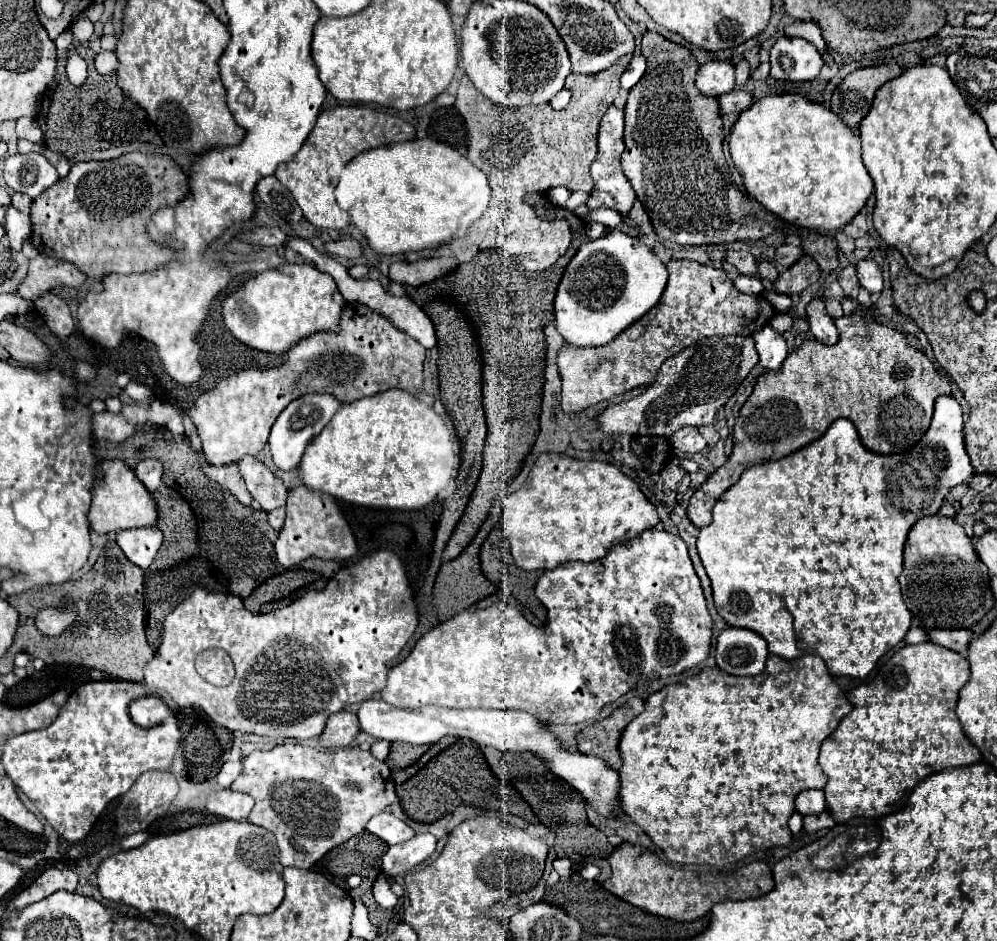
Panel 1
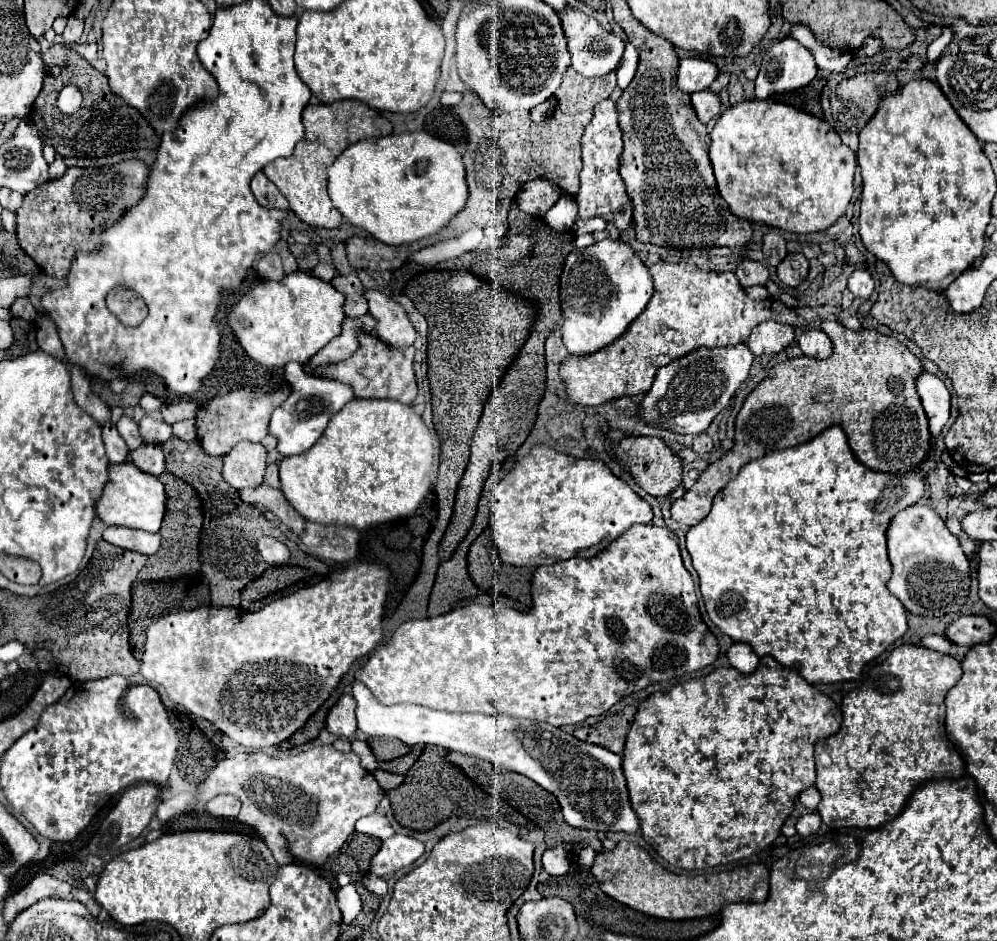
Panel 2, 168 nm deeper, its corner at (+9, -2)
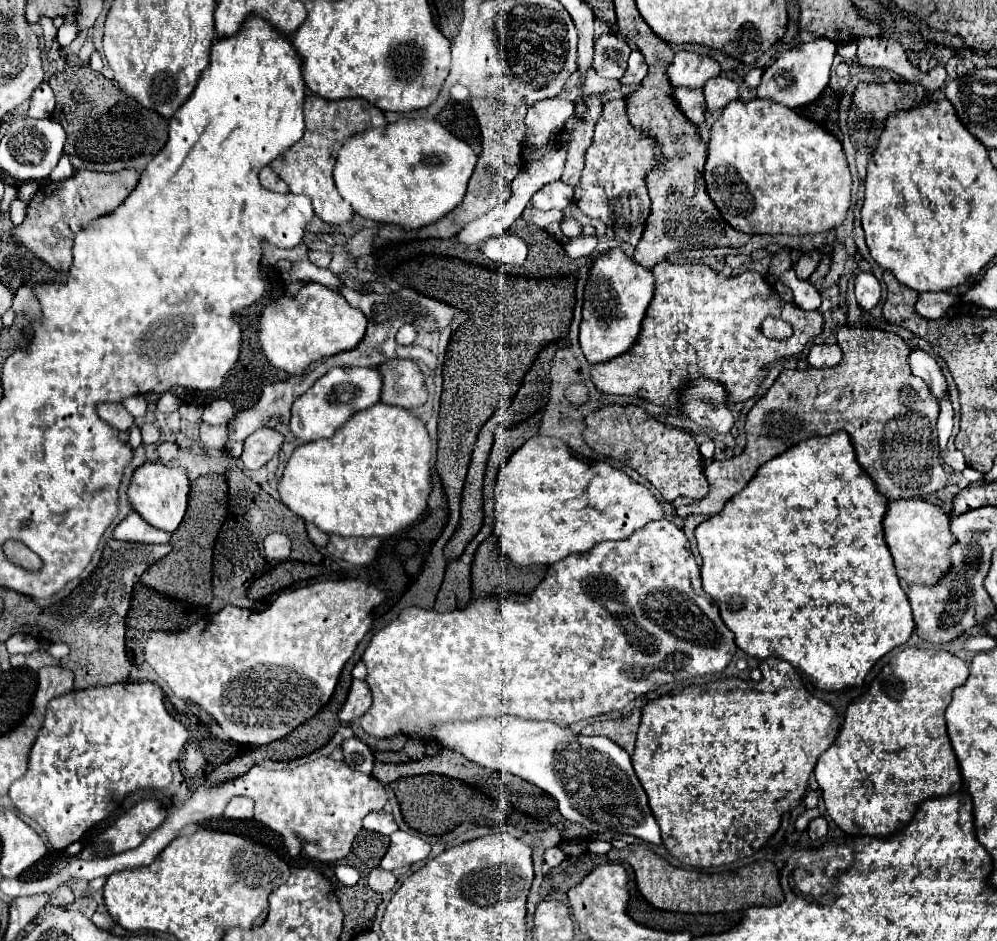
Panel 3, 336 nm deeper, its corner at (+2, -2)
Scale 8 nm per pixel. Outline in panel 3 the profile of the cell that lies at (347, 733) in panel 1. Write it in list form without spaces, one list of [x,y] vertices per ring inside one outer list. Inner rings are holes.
[[[353,681],[351,689],[349,689],[349,695],[347,695],[347,701],[345,705],[339,709],[339,719],[343,723],[351,723],[355,719],[359,719],[369,707],[371,707],[371,691],[367,687],[365,681]]]

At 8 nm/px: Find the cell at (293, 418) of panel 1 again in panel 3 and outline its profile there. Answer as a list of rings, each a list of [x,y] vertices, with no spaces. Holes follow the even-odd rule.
[[[331,367],[305,395],[295,399],[289,419],[291,433],[303,443],[329,439],[355,411],[375,405],[379,401],[379,395],[381,375],[375,367]]]

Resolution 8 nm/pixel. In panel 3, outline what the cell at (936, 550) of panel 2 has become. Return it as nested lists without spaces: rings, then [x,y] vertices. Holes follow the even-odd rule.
[[[897,499],[889,501],[885,519],[885,541],[895,559],[897,577],[907,585],[933,585],[939,583],[953,565],[949,559],[949,547],[957,543],[949,531],[949,517],[939,507],[925,499]]]

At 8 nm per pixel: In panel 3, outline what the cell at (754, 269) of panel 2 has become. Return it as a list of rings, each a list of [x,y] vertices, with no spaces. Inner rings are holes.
[[[793,268],[785,271],[781,277],[775,277],[775,275],[767,273],[767,281],[771,285],[780,281],[790,287],[793,292],[793,302],[805,311],[819,309],[819,305],[821,305],[821,297],[817,293],[817,289],[808,280],[800,280]]]

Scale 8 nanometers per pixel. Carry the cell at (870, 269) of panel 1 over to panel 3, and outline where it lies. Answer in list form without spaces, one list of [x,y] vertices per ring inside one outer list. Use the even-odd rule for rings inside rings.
[[[859,273],[855,279],[855,297],[863,309],[873,309],[881,299],[881,287],[873,273]]]

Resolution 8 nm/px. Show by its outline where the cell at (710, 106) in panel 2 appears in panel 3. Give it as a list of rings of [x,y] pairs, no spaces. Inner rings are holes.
[[[675,87],[675,99],[677,99],[681,111],[685,109],[685,117],[697,125],[701,125],[705,121],[705,99],[703,97],[705,95],[701,89]]]

